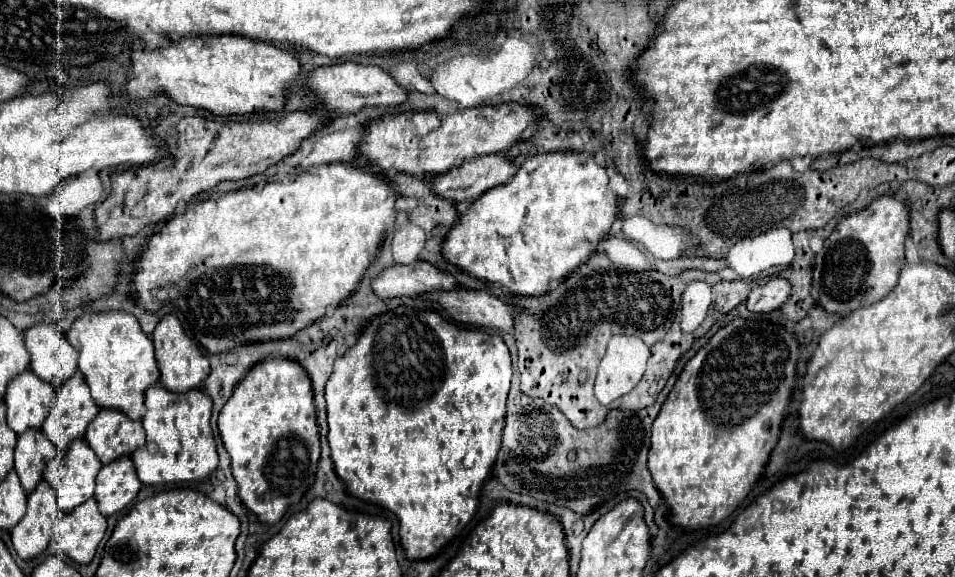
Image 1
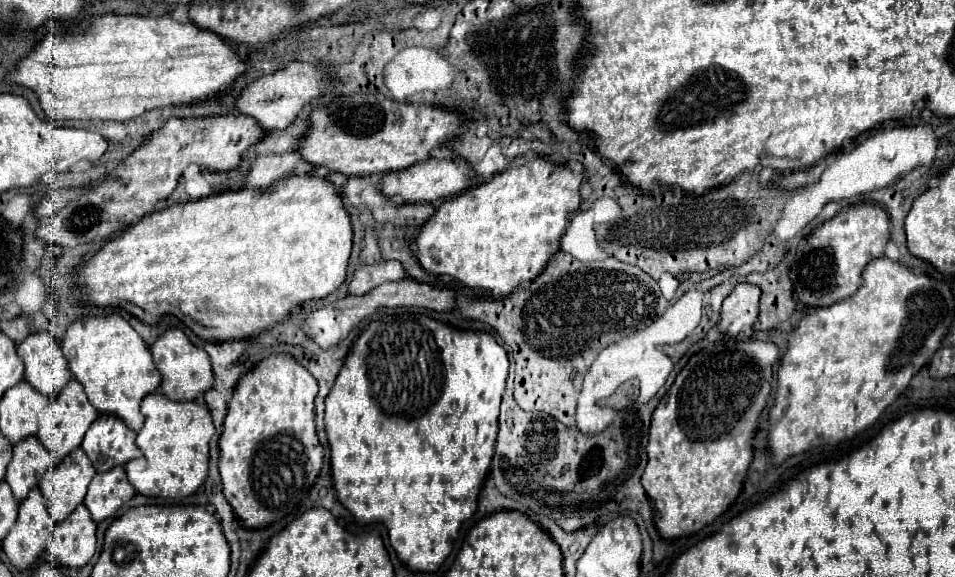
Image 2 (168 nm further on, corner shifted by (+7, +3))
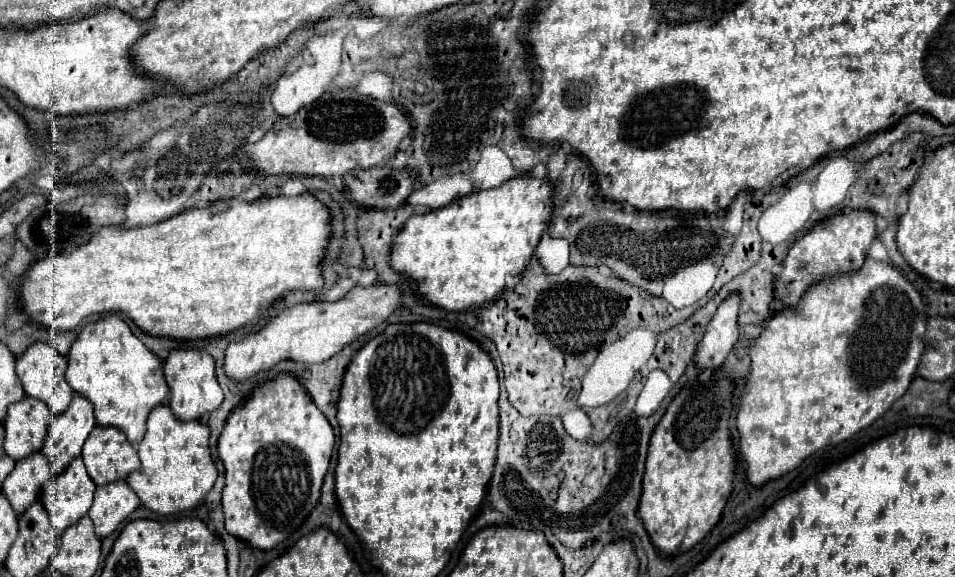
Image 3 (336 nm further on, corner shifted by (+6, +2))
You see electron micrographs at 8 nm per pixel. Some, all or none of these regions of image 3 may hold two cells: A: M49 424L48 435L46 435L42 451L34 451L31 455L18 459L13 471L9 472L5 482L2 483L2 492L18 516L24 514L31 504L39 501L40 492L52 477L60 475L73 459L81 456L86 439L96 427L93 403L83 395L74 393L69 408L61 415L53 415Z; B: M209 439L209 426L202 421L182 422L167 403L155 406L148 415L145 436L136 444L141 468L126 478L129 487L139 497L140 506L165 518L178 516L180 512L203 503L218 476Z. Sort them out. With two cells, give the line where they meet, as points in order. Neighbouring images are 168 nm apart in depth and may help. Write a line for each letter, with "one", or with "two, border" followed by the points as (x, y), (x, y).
A: two, border (42, 451), (48, 461), (52, 476)
B: one

